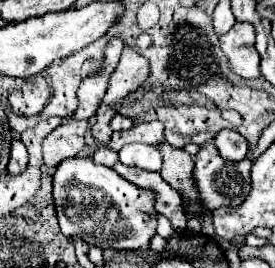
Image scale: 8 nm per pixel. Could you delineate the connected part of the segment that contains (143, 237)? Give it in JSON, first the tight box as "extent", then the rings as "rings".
{"extent":[53,157,157,249],"rings":[[[89,157],[65,159],[53,175],[53,197],[63,235],[81,237],[85,243],[99,249],[151,249],[151,239],[157,235],[155,195],[153,191],[129,183],[113,169],[97,165]]]}

